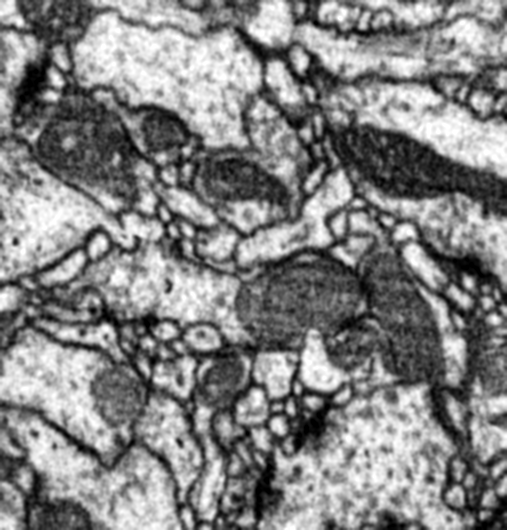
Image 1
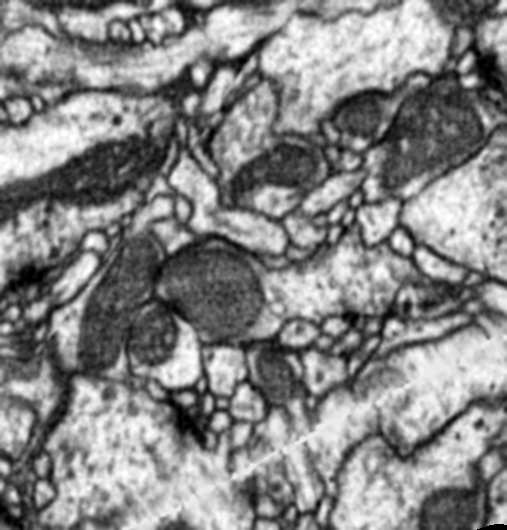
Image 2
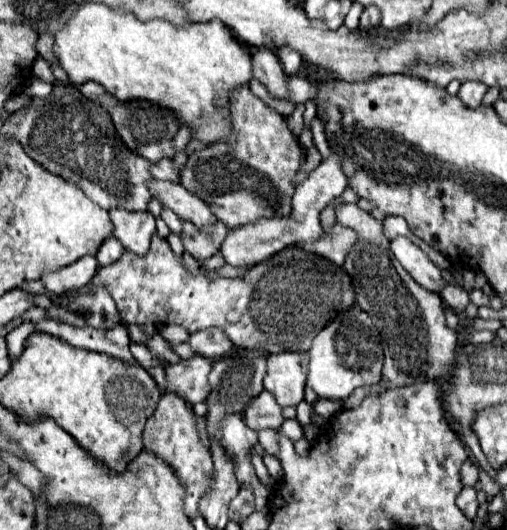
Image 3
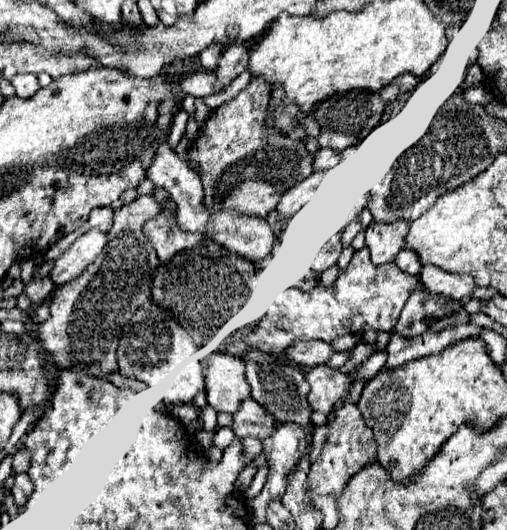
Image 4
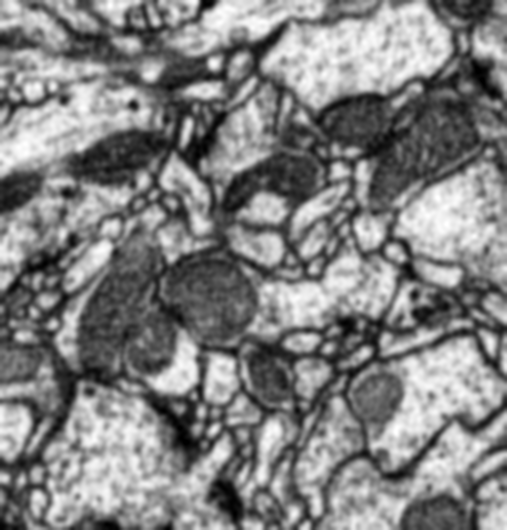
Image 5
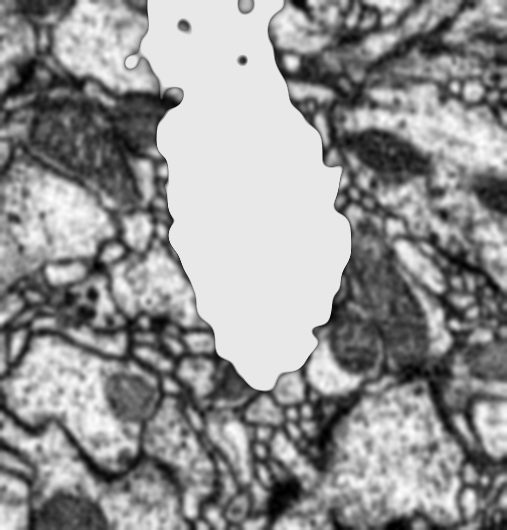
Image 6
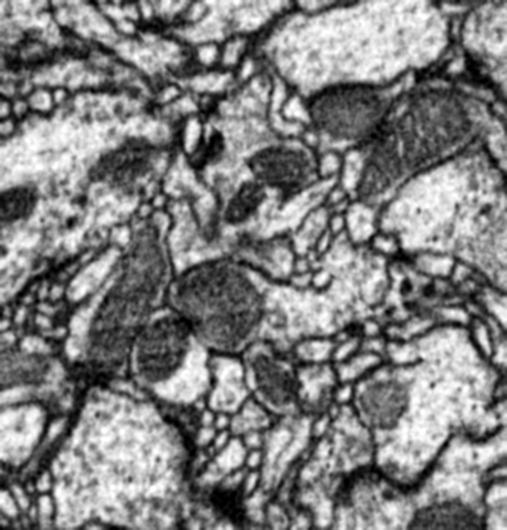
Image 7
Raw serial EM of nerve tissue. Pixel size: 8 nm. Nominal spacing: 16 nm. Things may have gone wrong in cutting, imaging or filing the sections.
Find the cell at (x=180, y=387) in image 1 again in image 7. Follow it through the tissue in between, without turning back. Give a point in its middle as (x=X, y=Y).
(x=315, y=380)

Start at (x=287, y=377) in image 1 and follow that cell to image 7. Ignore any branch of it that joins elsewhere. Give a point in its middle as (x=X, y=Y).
(x=229, y=393)

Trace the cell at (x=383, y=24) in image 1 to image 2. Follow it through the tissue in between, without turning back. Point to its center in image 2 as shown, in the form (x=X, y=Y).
(x=119, y=31)

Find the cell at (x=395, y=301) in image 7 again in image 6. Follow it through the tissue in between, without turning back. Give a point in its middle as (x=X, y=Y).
(x=89, y=303)

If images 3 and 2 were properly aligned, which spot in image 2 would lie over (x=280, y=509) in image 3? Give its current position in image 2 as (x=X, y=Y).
(x=241, y=491)

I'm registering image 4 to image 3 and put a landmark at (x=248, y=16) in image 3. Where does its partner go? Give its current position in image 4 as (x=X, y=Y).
(x=252, y=11)

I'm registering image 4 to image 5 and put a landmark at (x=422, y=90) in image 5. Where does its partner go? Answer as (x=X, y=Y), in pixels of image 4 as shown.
(x=413, y=82)

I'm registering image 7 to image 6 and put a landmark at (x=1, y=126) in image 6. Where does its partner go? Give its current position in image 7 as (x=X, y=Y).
(x=497, y=118)

